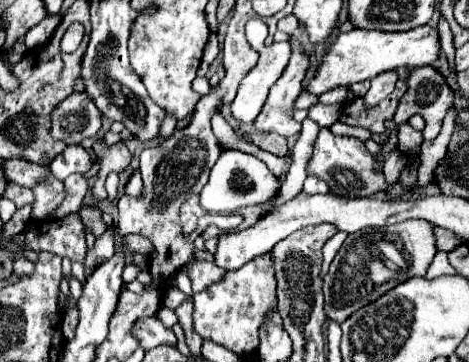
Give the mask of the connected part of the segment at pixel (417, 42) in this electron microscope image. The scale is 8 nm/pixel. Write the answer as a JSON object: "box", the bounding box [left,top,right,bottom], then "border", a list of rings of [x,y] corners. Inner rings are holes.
{"box":[307,25,441,95],"border":[[[421,25],[409,31],[377,31],[377,29],[351,29],[347,33],[341,33],[339,39],[327,49],[323,63],[319,65],[315,77],[309,81],[307,89],[313,95],[321,95],[329,89],[351,85],[357,81],[373,79],[383,71],[393,71],[397,67],[419,67],[419,65],[431,65],[439,59],[441,51],[441,39],[439,31]]]}

